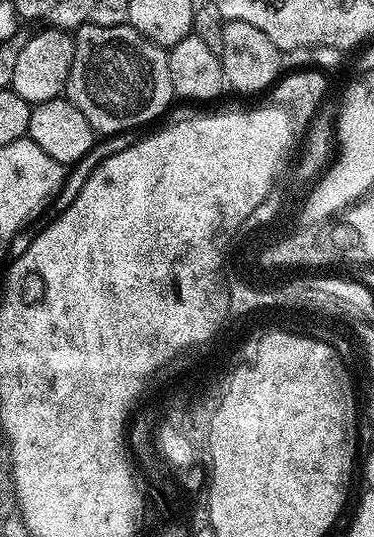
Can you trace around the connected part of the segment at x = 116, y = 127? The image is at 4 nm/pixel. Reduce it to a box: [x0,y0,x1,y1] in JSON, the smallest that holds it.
[64,23,175,135]

